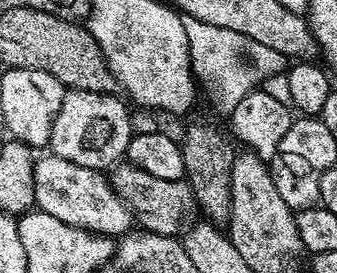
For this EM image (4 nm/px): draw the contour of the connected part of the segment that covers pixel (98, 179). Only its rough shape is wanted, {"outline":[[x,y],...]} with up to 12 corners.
{"outline":[[41,156],[39,212],[113,239],[132,209],[103,172]]}

